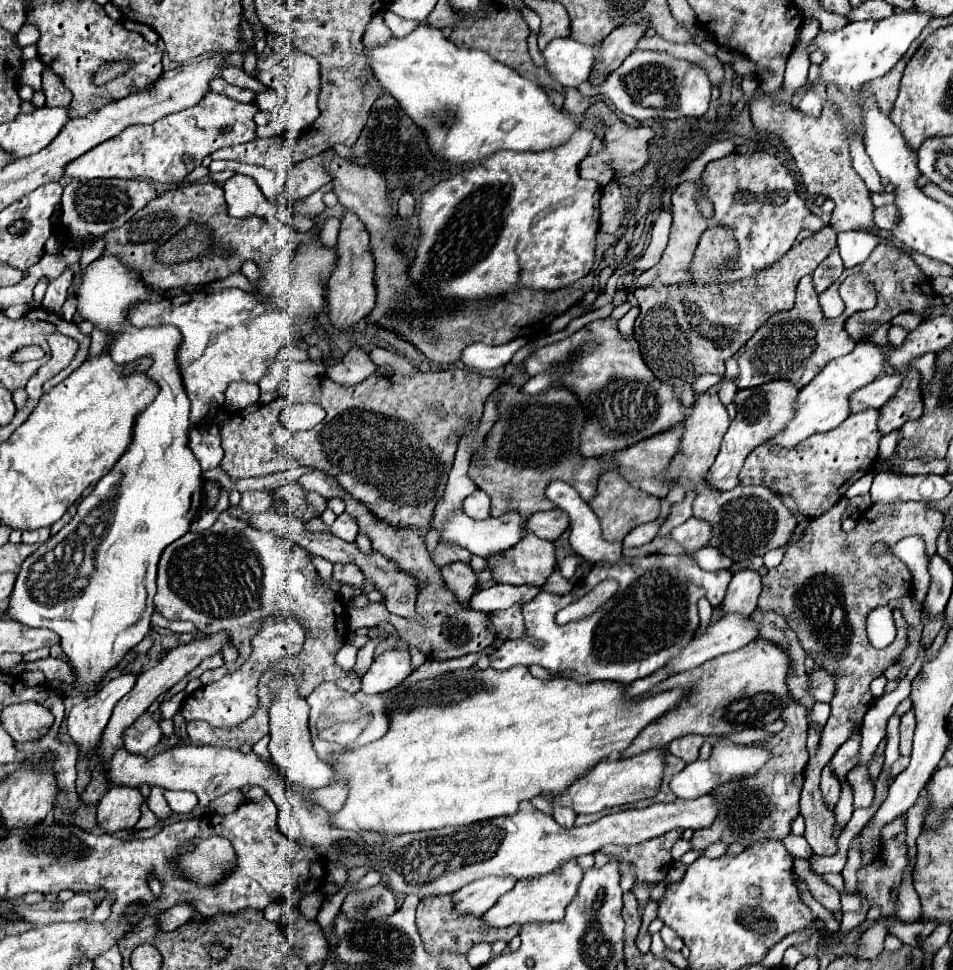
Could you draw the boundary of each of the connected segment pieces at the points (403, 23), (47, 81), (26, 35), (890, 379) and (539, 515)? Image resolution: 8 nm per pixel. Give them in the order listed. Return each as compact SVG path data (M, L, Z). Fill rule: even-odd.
M391 10L385 12L385 22L387 22L387 26L391 28L391 32L393 32L395 38L405 38L409 32L413 32L413 30L419 26L419 22L405 20L405 18L397 16L397 14L393 14Z
M51 68L43 70L43 92L47 96L47 106L67 106L71 102L71 92Z
M23 26L17 34L15 34L15 42L17 46L29 46L29 44L35 44L35 38L39 38L39 30L35 30L35 26Z
M893 372L893 374L887 374L887 376L881 376L877 380L873 380L867 388L857 390L851 396L851 412L885 406L887 400L893 398L893 394L899 390L901 382L903 382L901 372Z
M551 510L551 512L535 512L527 520L527 528L543 538L543 540L557 540L567 528L569 528L569 518L563 510Z

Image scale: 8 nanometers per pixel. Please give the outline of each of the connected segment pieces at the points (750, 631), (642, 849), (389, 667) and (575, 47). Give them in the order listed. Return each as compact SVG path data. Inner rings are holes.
M725 614L715 624L709 624L705 634L693 638L683 648L683 654L679 654L679 658L671 658L667 668L671 672L683 672L721 654L735 652L757 640L759 628L761 624L753 618L745 618L741 614Z
M671 830L665 836L657 836L651 840L645 840L635 846L603 846L599 852L613 858L623 858L627 862L633 862L637 868L637 880L639 882L661 882L671 864L671 848L681 838L679 830Z
M385 650L375 658L369 672L361 678L365 694L379 694L395 688L411 674L411 656L407 650Z
M555 38L545 50L545 68L565 88L577 88L585 82L595 64L595 48L585 46L573 38Z

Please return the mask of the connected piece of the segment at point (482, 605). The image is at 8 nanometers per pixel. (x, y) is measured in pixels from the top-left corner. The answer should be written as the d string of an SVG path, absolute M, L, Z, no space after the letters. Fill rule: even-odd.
M495 584L487 590L477 590L469 602L469 608L475 612L495 612L511 608L517 602L529 602L541 588L535 586L511 586Z

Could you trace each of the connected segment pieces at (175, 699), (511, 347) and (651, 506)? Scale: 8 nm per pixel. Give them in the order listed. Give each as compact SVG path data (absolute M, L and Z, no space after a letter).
M177 692L177 694L171 696L167 702L161 702L161 706L159 706L161 716L163 716L165 720L167 720L167 718L173 718L173 716L179 712L179 708L181 708L183 698L185 698L185 692Z
M515 338L513 342L507 342L503 346L489 346L483 342L475 342L461 352L459 362L473 372L497 370L497 368L503 368L511 360L511 356L525 344L527 344L527 338Z
M617 468L607 470L601 478L599 478L599 488L595 494L595 502L597 502L597 516L601 520L601 528L605 532L605 540L609 542L621 542L633 528L637 528L639 524L651 522L659 516L659 498L633 488L621 474Z

